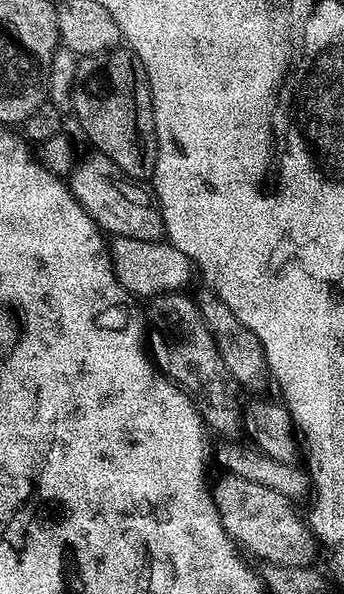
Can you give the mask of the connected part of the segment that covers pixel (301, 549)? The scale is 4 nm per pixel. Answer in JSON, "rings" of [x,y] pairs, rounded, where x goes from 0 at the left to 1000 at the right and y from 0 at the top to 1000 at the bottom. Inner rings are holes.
{"rings":[[[642,796],[631,811],[613,813],[616,840],[634,855],[634,869],[674,904],[677,912],[747,933],[767,946],[817,946],[823,953],[892,948],[913,921],[913,906],[887,877],[860,867],[843,840],[773,815],[738,815],[703,808],[703,801]]]}

